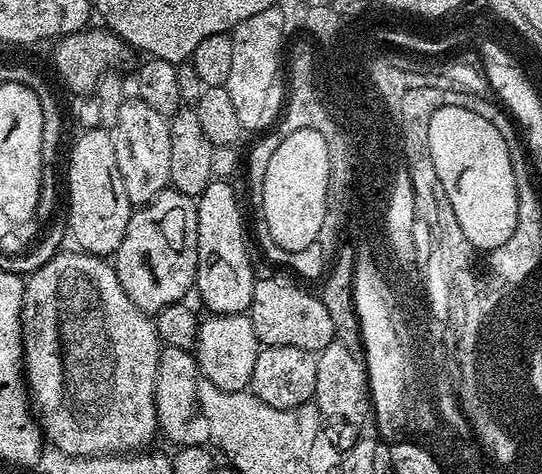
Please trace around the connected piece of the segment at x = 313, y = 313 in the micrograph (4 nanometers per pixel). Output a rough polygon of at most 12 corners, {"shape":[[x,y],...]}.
{"shape":[[257,278],[261,348],[319,353],[336,338],[319,294]]}

